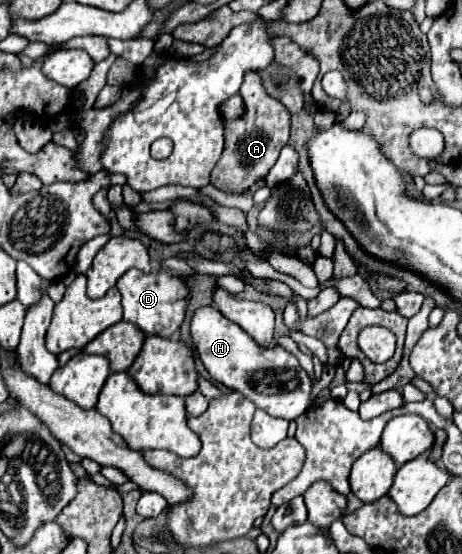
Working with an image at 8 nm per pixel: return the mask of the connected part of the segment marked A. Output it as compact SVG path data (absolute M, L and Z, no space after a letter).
M250 72L244 78L244 84L240 88L240 96L246 104L246 114L240 120L226 120L226 146L224 152L212 170L212 184L220 190L232 190L232 192L244 192L250 188L258 178L266 176L274 162L278 160L280 150L288 144L290 138L290 112L288 108L272 98L264 90L264 82L260 74Z

